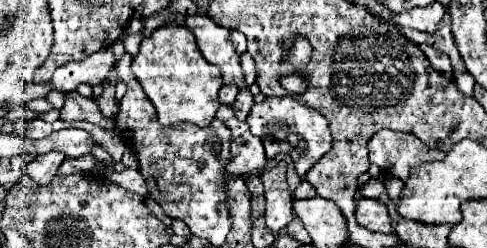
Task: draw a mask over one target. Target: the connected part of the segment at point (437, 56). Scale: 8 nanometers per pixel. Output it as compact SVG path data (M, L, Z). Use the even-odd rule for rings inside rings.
M420 44L420 49L424 51L424 55L428 57L428 63L438 69L440 73L444 73L446 79L452 79L452 65L450 65L450 59L442 53L442 51L436 51L434 47L430 47L427 44Z

